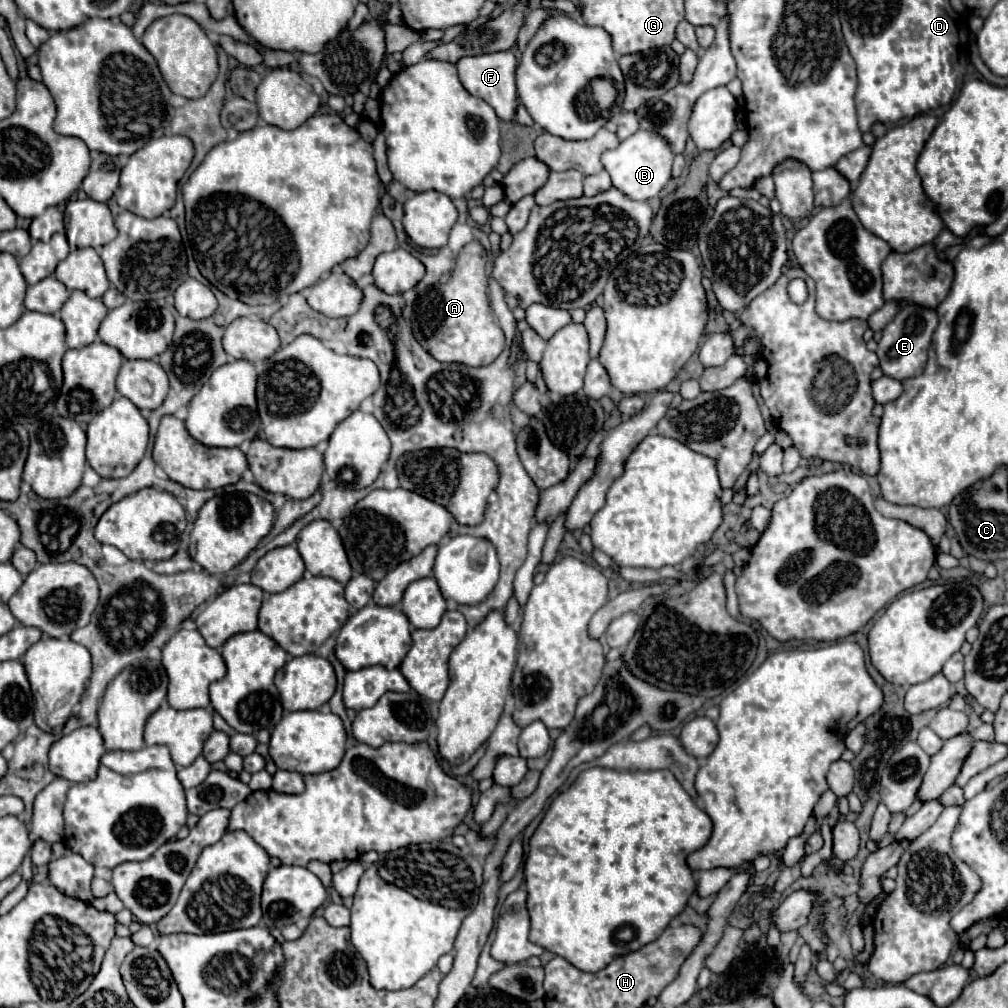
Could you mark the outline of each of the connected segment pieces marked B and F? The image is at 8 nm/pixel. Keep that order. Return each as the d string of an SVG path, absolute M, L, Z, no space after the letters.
M638 129L634 135L620 141L620 145L616 149L606 151L602 155L602 165L610 173L616 189L626 193L634 201L648 201L648 199L656 197L670 181L672 159L674 159L674 153L672 153L670 145L666 143L666 139L662 139L662 135L658 135L654 131Z
M496 51L476 57L462 57L458 61L458 75L462 85L474 95L484 99L502 121L514 121L516 109L520 107L520 99L514 85L514 69L516 69L516 55L512 51Z

